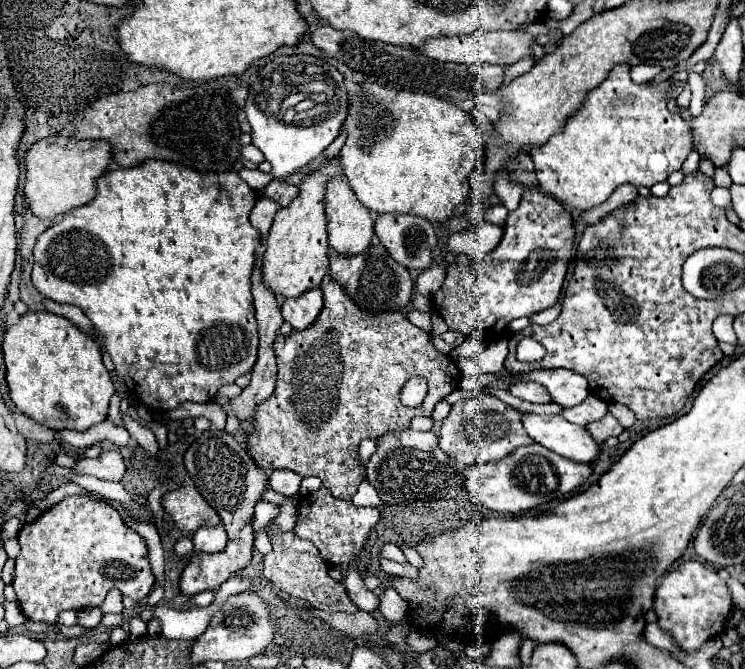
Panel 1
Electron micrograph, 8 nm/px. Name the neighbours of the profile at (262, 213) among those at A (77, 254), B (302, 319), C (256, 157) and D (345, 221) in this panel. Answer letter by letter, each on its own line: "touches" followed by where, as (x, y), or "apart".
A: touches (251, 223)
B: apart
C: apart
D: apart

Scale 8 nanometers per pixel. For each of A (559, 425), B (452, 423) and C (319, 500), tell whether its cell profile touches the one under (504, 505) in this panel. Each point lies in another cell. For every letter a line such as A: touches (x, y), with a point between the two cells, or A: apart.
A: touches (561, 455)
B: touches (515, 450)
C: apart

